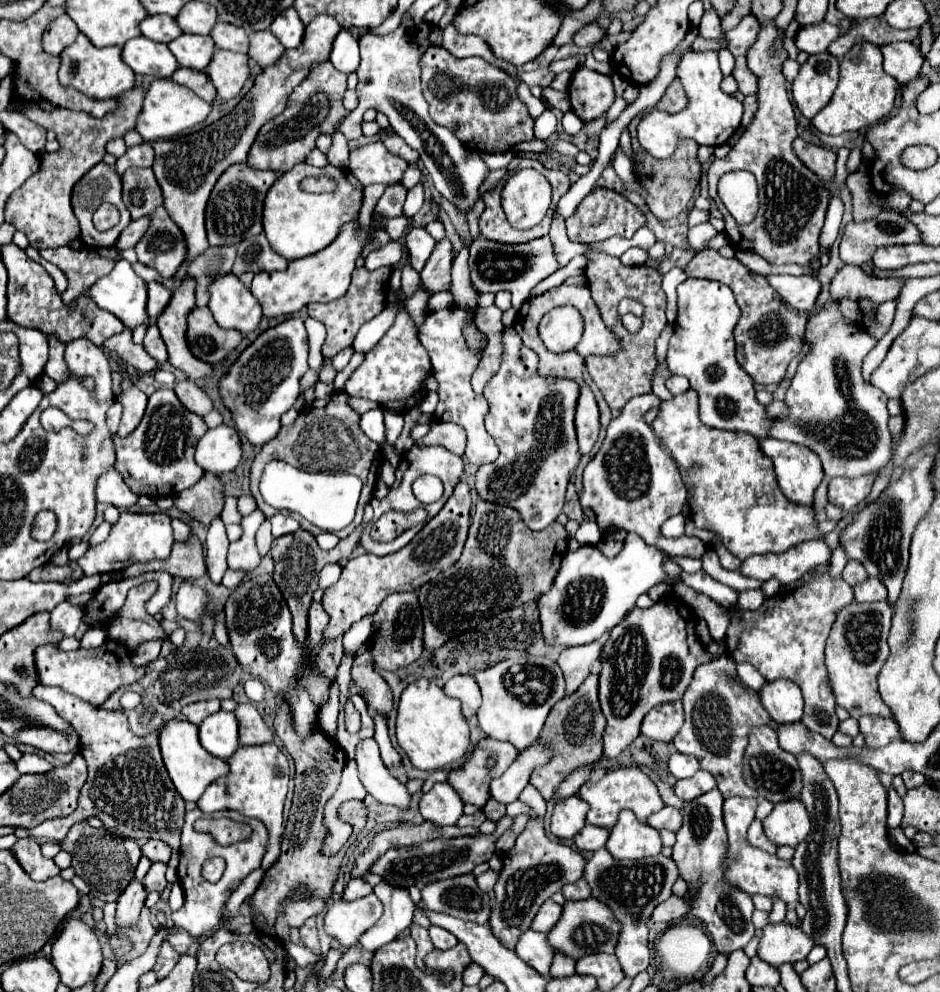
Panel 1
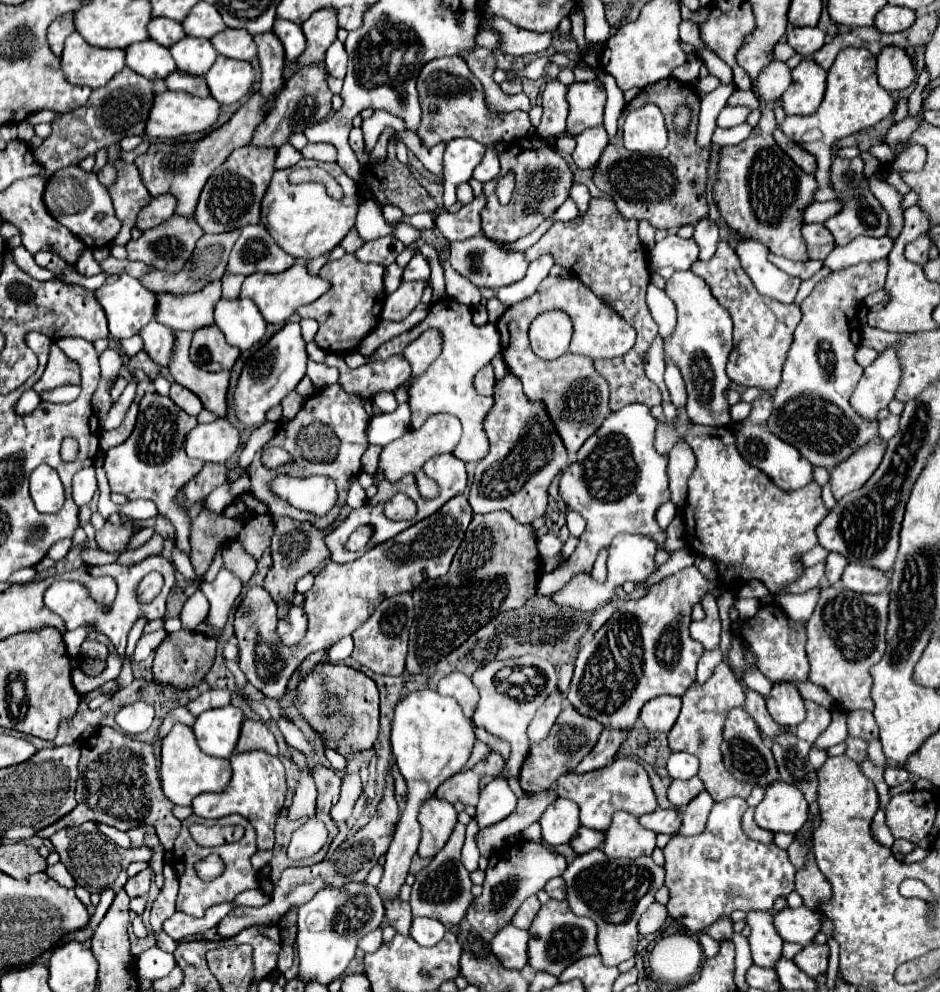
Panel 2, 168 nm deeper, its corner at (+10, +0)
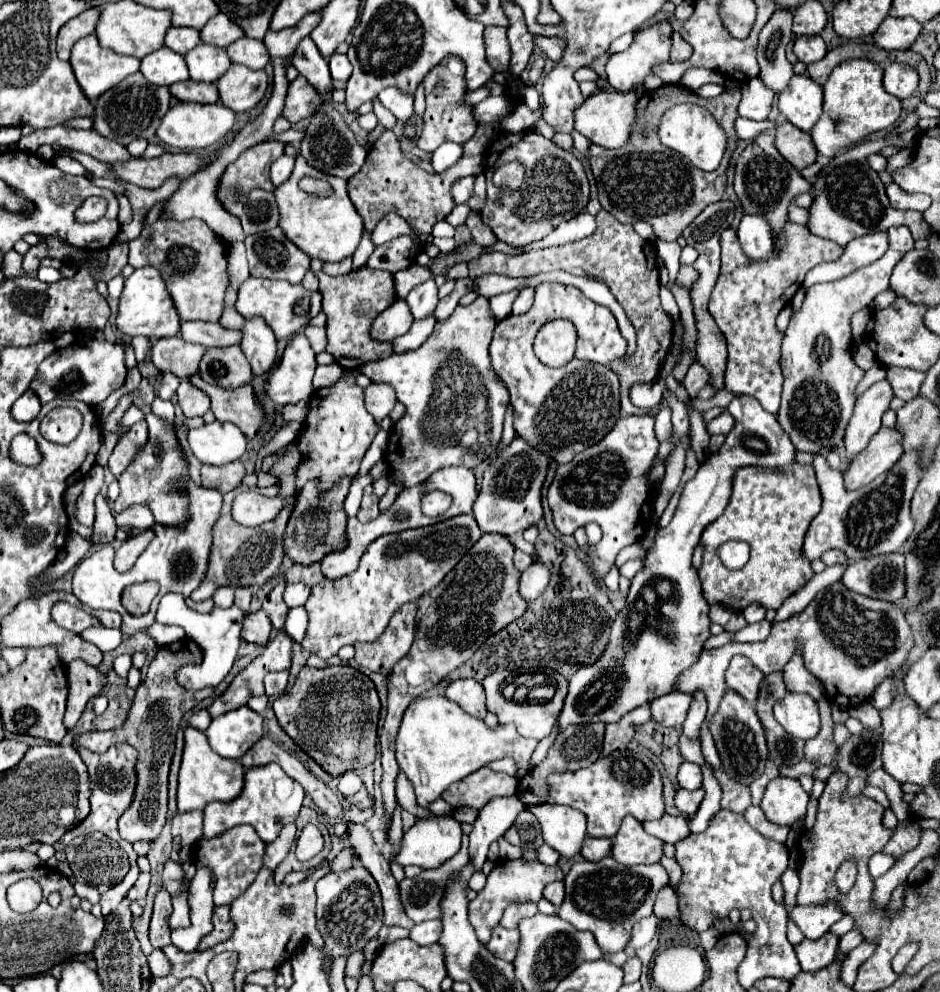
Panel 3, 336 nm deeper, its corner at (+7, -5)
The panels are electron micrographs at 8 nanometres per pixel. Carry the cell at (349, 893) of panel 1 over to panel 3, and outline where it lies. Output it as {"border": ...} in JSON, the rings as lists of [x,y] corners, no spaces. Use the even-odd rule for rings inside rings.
{"border":[[[432,816],[432,818],[422,818],[418,820],[402,840],[400,852],[394,856],[394,862],[400,866],[420,866],[420,868],[438,868],[444,864],[444,860],[452,858],[460,850],[460,838],[462,838],[462,828],[460,822],[454,820],[454,816]]]}

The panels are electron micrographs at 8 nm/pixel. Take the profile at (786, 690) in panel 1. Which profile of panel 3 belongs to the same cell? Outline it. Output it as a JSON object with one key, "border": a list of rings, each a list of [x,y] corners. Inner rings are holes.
{"border":[[[786,692],[786,696],[774,704],[774,718],[794,738],[806,740],[820,730],[816,700],[808,694]]]}

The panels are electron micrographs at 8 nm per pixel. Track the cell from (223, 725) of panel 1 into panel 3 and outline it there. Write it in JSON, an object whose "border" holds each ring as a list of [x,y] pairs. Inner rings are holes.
{"border":[[[240,706],[238,710],[212,718],[204,734],[216,754],[238,760],[264,734],[262,716],[248,706]]]}

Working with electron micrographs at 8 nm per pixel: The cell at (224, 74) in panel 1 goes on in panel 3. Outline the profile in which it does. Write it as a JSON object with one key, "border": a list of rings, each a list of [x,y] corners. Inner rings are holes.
{"border":[[[232,64],[228,72],[216,82],[220,102],[234,112],[252,110],[268,88],[268,76],[264,70],[250,70],[242,64]]]}

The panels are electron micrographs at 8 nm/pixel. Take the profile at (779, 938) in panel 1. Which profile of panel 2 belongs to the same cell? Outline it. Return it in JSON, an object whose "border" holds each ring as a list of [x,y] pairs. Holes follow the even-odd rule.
{"border":[[[805,905],[791,909],[785,907],[783,911],[773,915],[777,933],[781,935],[783,941],[791,941],[791,943],[801,943],[801,945],[809,945],[813,941],[813,937],[821,931],[821,913],[813,911]]]}

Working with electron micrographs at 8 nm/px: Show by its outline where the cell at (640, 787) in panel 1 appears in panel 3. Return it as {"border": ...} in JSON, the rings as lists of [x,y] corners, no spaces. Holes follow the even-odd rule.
{"border":[[[628,748],[616,750],[606,758],[598,758],[592,766],[576,770],[552,774],[548,778],[550,804],[564,804],[580,810],[588,818],[588,834],[592,838],[614,838],[624,816],[634,816],[640,822],[658,820],[664,816],[664,800],[662,800],[662,780],[656,764]]]}

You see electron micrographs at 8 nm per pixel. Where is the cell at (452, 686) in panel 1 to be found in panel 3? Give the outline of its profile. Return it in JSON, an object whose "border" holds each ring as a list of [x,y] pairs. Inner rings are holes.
{"border":[[[472,678],[450,682],[446,688],[446,698],[454,700],[460,708],[464,708],[464,712],[468,712],[480,720],[488,712],[486,702],[484,702],[484,688],[480,682],[472,680]]]}

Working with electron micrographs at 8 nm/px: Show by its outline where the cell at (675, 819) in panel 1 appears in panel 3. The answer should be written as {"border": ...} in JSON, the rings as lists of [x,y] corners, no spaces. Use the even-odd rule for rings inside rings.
{"border":[[[664,814],[660,820],[644,822],[644,830],[650,836],[656,836],[662,842],[670,842],[670,844],[676,844],[678,840],[690,834],[688,820],[684,816],[670,816],[670,814]]]}

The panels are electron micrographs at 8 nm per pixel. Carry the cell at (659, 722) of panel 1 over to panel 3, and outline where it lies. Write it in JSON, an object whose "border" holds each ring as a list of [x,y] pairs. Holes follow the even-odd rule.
{"border":[[[672,692],[672,694],[660,696],[650,704],[652,720],[668,728],[680,728],[684,724],[690,702],[692,702],[692,696],[686,692]]]}

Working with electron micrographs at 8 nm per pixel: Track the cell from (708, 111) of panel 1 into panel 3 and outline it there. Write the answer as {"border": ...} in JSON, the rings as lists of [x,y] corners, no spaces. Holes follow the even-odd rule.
{"border":[[[748,80],[742,86],[742,102],[738,106],[738,116],[748,120],[766,120],[772,106],[772,92],[760,84],[760,80]]]}

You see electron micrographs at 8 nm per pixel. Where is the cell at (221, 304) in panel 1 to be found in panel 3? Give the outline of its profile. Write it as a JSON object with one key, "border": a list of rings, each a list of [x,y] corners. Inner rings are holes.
{"border":[[[260,316],[246,320],[246,324],[242,326],[240,332],[242,332],[240,348],[242,348],[244,356],[248,358],[252,372],[254,374],[268,372],[276,362],[274,332],[268,328],[268,324],[264,324],[264,320]]]}

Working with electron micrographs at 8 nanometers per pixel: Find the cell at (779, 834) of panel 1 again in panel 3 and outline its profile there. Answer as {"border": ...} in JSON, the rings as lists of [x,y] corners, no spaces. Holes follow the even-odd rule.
{"border":[[[776,778],[768,784],[760,808],[772,824],[792,828],[806,816],[808,794],[796,778]]]}

